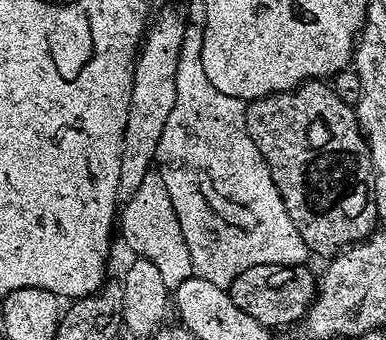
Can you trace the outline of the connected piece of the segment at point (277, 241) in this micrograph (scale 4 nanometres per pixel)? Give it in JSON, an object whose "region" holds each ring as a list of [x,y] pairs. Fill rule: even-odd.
{"region":[[[194,27],[187,28],[184,41],[180,47],[178,66],[174,75],[174,102],[172,103],[172,109],[168,111],[167,121],[164,123],[164,129],[160,135],[158,150],[154,156],[156,172],[162,177],[164,187],[167,188],[168,195],[171,197],[171,207],[175,209],[176,219],[179,220],[180,231],[183,232],[184,243],[187,244],[188,253],[191,256],[193,272],[197,276],[209,281],[209,283],[229,287],[240,274],[248,271],[248,267],[260,267],[261,265],[306,265],[309,262],[308,259],[311,260],[312,257],[310,248],[306,246],[304,239],[300,239],[300,231],[296,231],[294,222],[291,221],[288,211],[284,207],[284,199],[274,192],[272,175],[268,171],[260,151],[256,151],[256,143],[252,143],[252,139],[246,130],[247,102],[241,101],[238,97],[229,97],[220,91],[216,91],[216,87],[212,87],[212,83],[204,75],[200,60],[201,56],[202,30],[198,27],[195,27],[195,29]]]}

